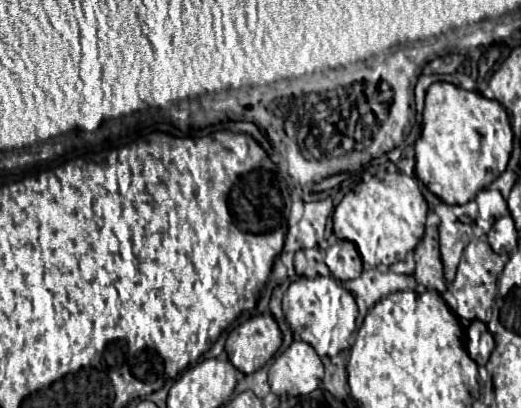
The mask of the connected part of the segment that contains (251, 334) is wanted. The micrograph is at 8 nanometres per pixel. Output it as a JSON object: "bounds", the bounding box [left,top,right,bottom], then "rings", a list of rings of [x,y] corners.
{"bounds":[225,315,281,375],"rings":[[[255,315],[231,331],[225,351],[231,365],[249,375],[259,371],[277,353],[279,345],[281,331],[273,315]]]}

